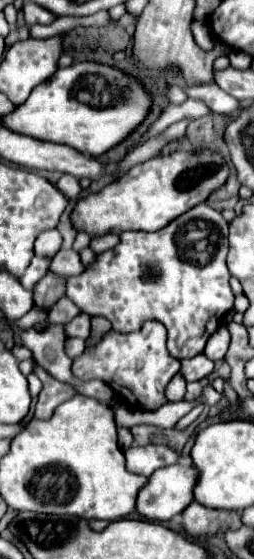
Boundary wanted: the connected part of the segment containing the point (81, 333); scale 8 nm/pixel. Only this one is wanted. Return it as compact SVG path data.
M87 313L77 315L73 321L69 321L69 323L65 325L65 335L67 335L67 337L87 339L87 337L89 337L89 331L91 331L91 321L89 321L89 315L87 315Z

